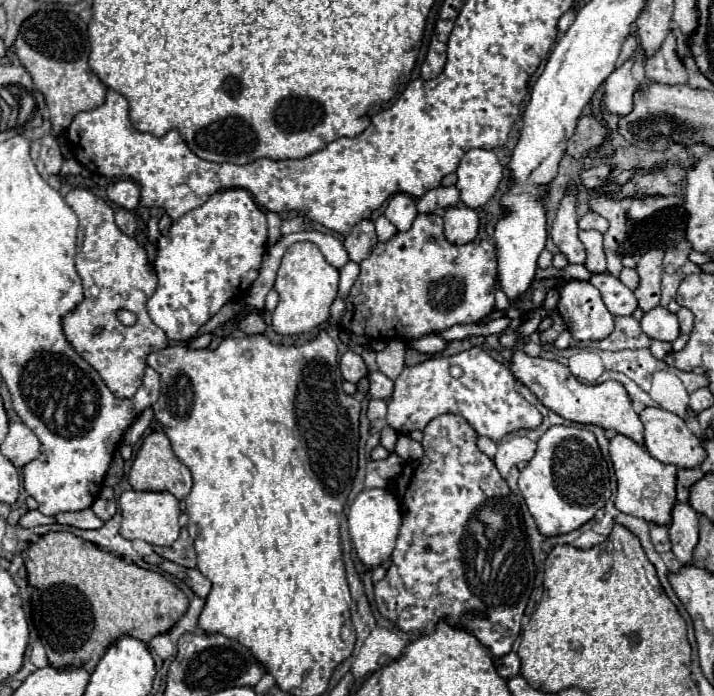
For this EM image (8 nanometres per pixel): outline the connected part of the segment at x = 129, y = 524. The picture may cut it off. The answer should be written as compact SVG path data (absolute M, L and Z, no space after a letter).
M124 491L118 499L118 507L120 507L120 515L122 515L122 527L120 527L120 535L124 539L142 539L150 545L162 545L162 547L170 547L180 533L180 523L178 523L178 515L180 515L180 505L178 499L172 493L166 491Z

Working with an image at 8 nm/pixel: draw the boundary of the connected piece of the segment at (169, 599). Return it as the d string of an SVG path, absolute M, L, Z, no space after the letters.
M70 531L42 535L38 543L32 543L24 551L24 563L28 569L28 583L42 593L42 601L62 601L62 585L66 585L66 589L78 589L78 593L86 593L86 601L90 601L94 609L94 613L90 609L90 633L82 637L82 645L66 645L66 649L50 649L48 661L54 669L82 667L92 673L104 651L114 641L118 641L124 635L130 635L134 639L140 639L142 643L148 643L152 637L166 633L188 609L188 597L162 573L142 569L134 563L126 563L122 557L98 549L98 545L90 541L82 541Z

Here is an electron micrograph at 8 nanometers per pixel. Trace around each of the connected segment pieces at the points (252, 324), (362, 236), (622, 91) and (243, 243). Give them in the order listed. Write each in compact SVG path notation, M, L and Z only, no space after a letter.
M248 313L240 323L238 323L238 329L246 335L254 335L254 333L262 333L266 329L264 325L264 319L258 315L258 313Z
M370 219L360 221L358 225L354 225L352 233L348 237L344 237L344 249L350 257L350 261L354 263L362 263L374 249L374 245L378 243L376 239L376 231L374 231L374 223Z
M638 47L634 59L626 61L620 69L616 69L608 79L606 79L606 107L608 111L612 111L614 115L626 115L632 111L632 99L634 99L634 91L640 89L640 83L634 81L630 77L630 67L634 61L644 61L644 51Z
M224 189L214 193L202 207L186 213L182 219L172 223L166 235L158 239L156 255L156 275L158 289L148 301L148 313L152 321L174 341L188 341L196 331L216 315L228 301L234 297L244 297L258 277L262 257L266 253L266 215L254 203L252 195L246 189Z

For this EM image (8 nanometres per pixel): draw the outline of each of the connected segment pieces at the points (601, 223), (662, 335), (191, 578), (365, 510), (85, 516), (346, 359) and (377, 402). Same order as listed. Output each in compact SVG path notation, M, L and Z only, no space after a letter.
M588 211L588 213L578 221L578 225L580 225L580 229L598 229L600 233L606 233L606 231L608 231L608 221L606 221L602 215L594 213L594 211Z
M662 305L644 313L644 317L640 319L640 327L652 339L672 343L678 337L678 317Z
M186 569L184 583L186 583L198 597L206 597L206 595L210 593L210 587L212 587L212 583L210 583L198 569Z
M364 489L348 511L348 527L350 527L350 539L356 549L358 559L368 567L376 569L380 567L390 555L396 545L398 529L400 529L400 505L396 497L388 489Z
M84 509L84 511L76 511L76 513L70 513L70 511L68 513L56 513L54 519L60 525L72 525L78 529L100 529L104 525L104 521L98 519L92 509Z
M346 351L342 357L340 357L340 373L346 381L350 383L358 383L362 377L366 377L368 369L366 369L366 363L362 361L362 357L354 351Z
M370 399L368 403L368 419L370 421L376 421L376 419L384 419L386 417L386 407L388 403L384 399Z

